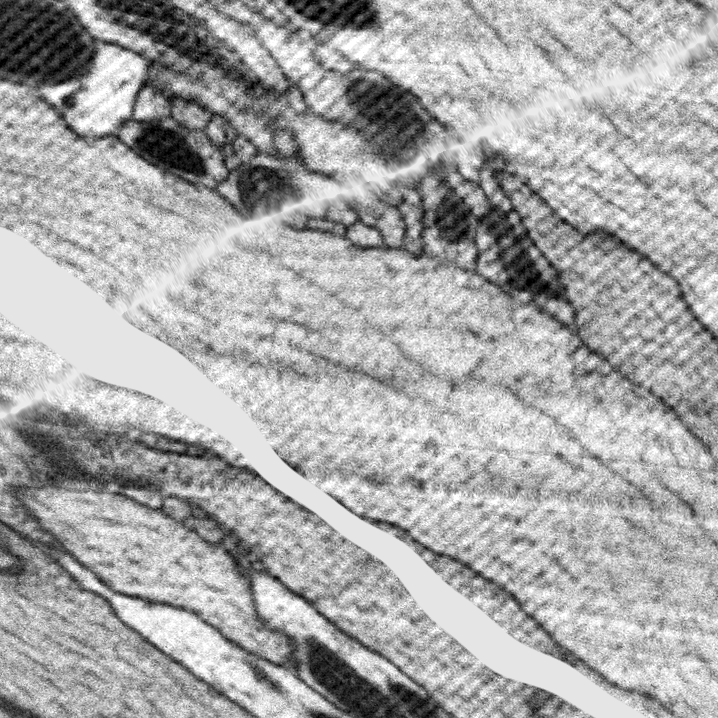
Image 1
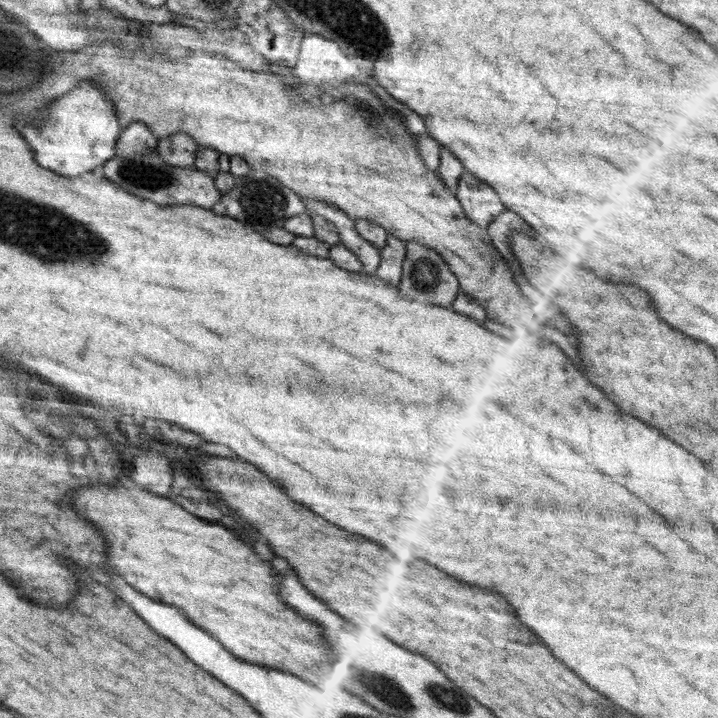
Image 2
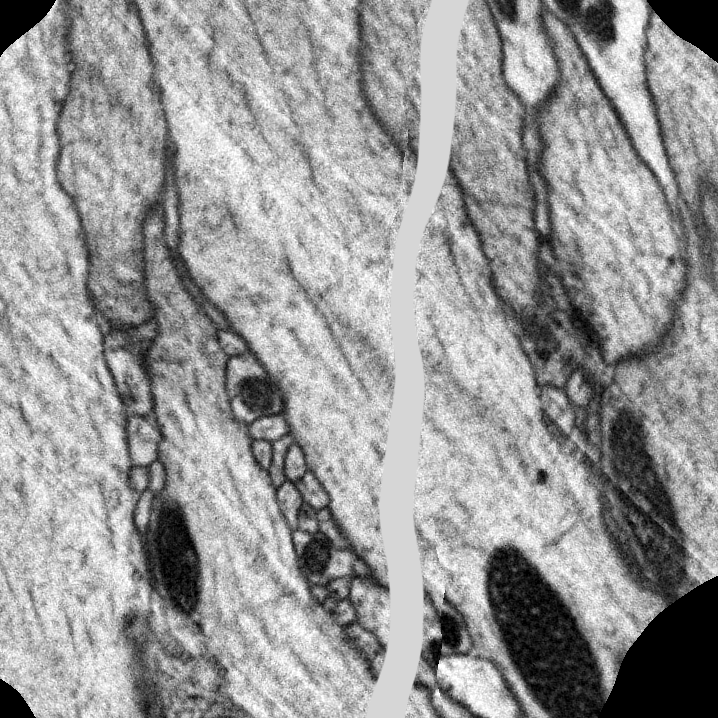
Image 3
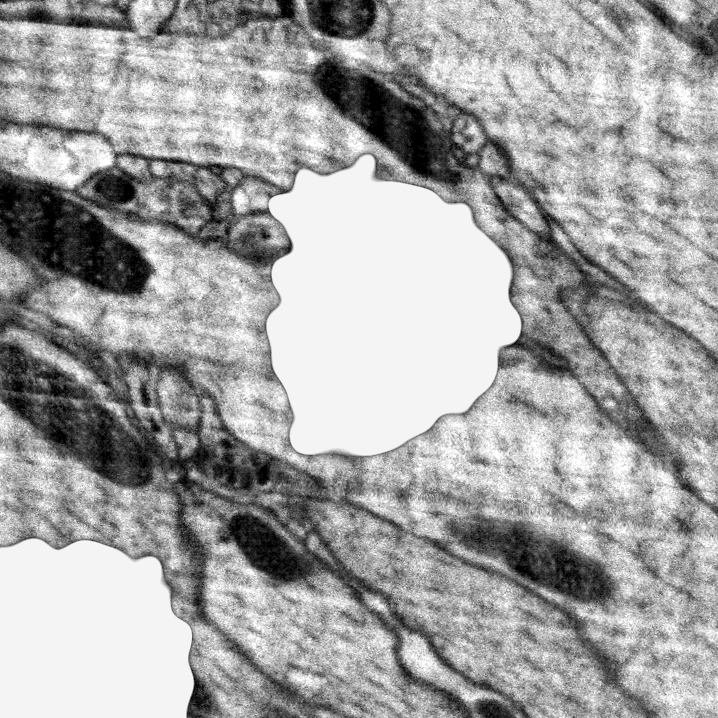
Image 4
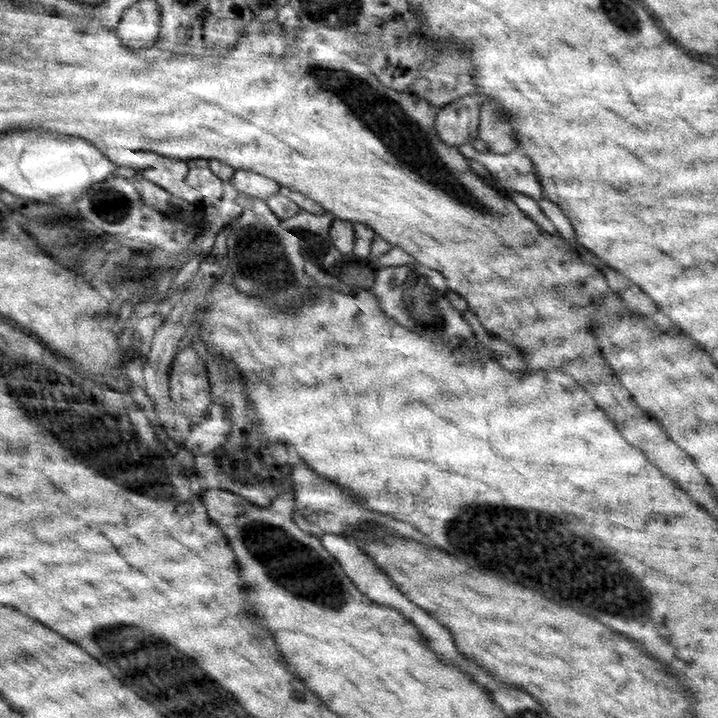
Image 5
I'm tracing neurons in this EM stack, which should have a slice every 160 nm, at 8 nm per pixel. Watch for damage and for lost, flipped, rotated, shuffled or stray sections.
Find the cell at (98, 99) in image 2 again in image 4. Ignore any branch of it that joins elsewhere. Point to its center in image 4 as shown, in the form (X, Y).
(36, 154)

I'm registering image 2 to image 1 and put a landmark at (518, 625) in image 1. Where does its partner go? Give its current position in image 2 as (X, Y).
(506, 637)

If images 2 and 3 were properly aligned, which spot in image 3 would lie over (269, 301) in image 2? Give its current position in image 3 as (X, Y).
(375, 475)

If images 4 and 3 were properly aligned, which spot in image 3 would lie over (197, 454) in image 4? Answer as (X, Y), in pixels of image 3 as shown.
(562, 370)

